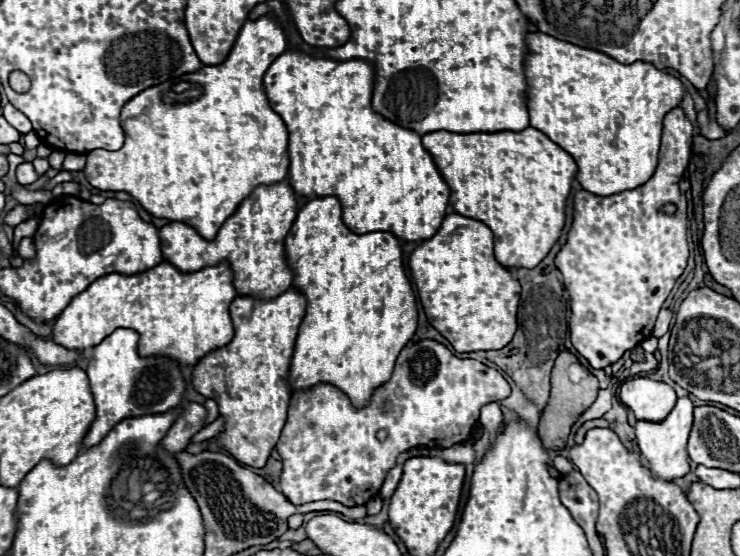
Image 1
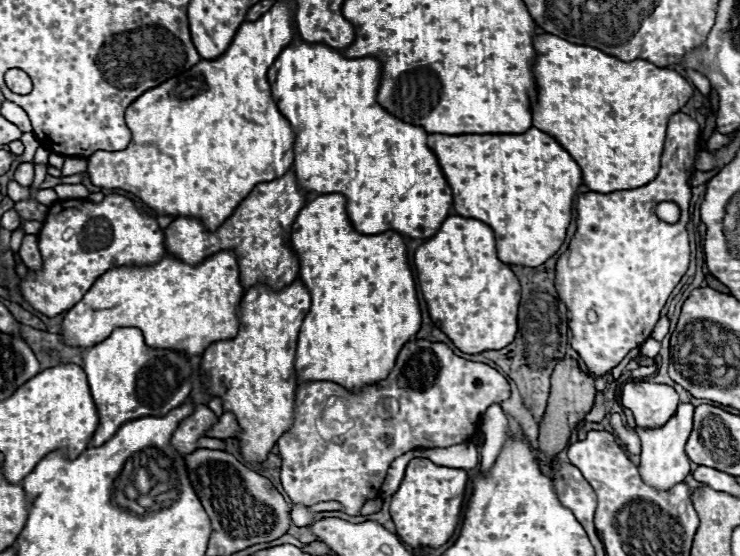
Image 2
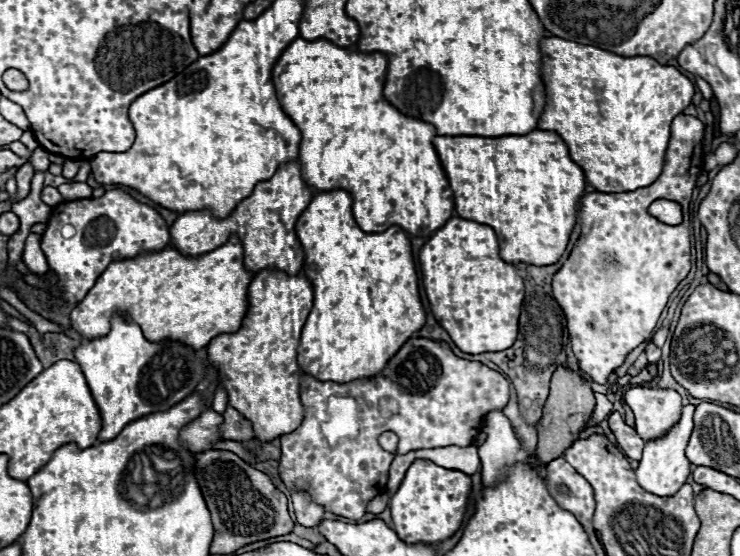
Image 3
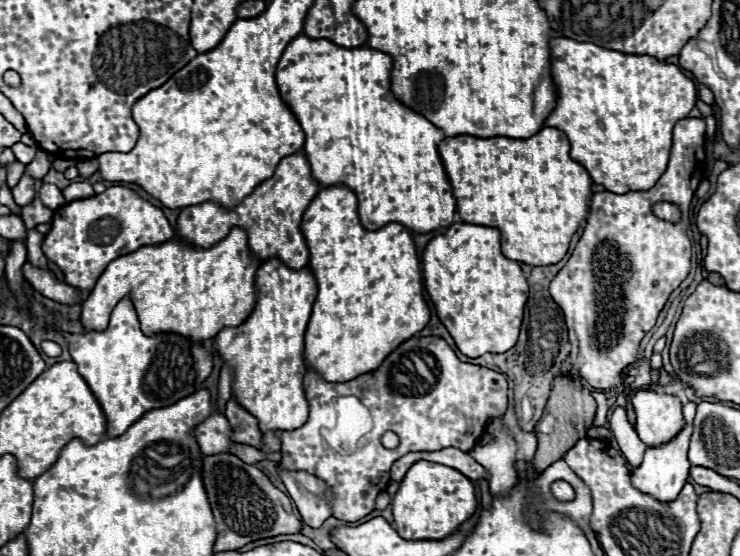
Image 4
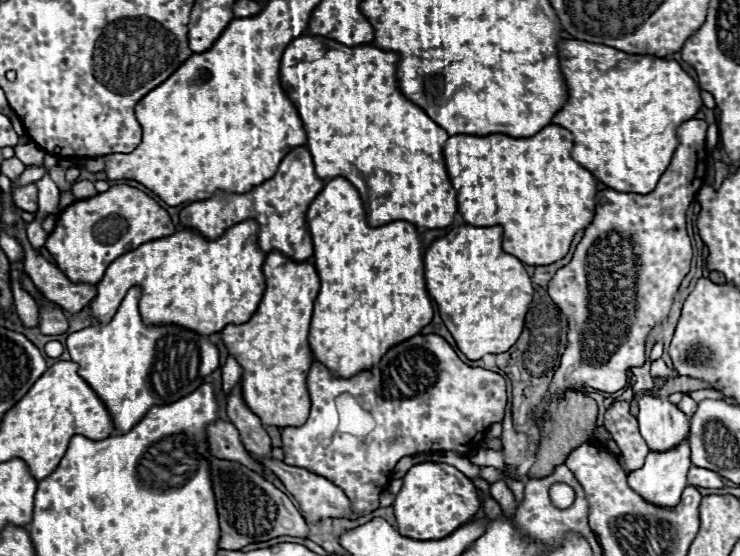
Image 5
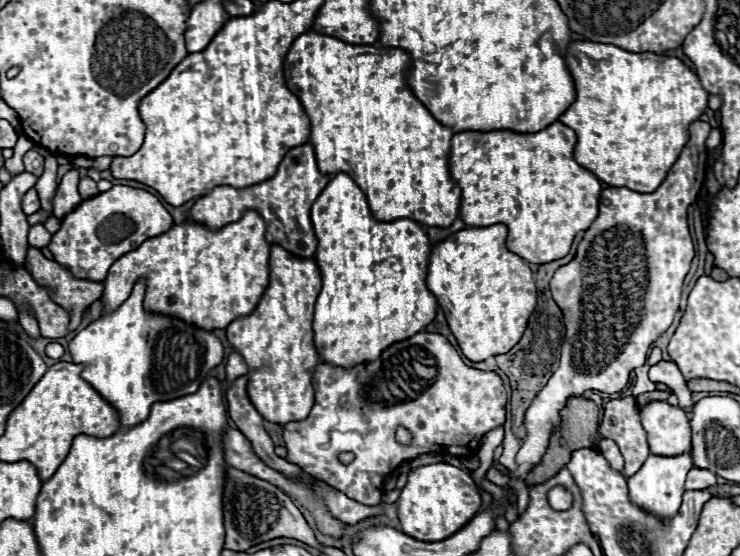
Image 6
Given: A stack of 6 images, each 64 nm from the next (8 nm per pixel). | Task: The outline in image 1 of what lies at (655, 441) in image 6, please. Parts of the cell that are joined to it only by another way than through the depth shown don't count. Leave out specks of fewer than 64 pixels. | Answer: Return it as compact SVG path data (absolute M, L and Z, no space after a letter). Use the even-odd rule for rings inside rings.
M646 376L626 380L620 386L622 404L634 410L638 420L664 420L670 414L670 408L674 408L676 398L676 392L668 384Z

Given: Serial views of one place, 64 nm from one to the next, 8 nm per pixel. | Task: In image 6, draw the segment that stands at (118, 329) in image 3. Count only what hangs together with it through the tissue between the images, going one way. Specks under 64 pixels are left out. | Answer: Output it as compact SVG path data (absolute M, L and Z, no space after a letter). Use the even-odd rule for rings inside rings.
M138 280L128 300L116 312L98 318L68 344L72 360L86 366L82 378L116 408L124 428L146 420L154 402L168 402L196 392L224 356L222 342L212 332L178 318L148 314L142 308L144 290L146 282Z

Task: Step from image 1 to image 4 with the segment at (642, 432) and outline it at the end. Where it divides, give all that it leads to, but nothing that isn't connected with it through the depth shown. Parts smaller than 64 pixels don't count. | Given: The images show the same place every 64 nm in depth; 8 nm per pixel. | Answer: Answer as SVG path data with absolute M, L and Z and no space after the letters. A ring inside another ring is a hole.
M694 402L684 404L684 422L686 422L684 428L670 442L646 448L642 464L632 472L632 484L640 492L646 492L646 494L650 494L650 496L654 496L656 500L662 500L662 502L670 502L670 500L674 500L678 496L678 492L682 490L682 486L688 480L690 462L686 458L686 454L688 454L686 448L688 448L688 442L690 442L693 431L694 412L696 412L696 404Z

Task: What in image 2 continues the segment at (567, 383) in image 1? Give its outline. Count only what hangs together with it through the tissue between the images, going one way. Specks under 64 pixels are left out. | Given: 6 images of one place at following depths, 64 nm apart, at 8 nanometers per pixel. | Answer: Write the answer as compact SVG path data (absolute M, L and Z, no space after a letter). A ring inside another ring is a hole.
M564 356L562 360L558 360L558 364L556 364L556 368L554 368L554 372L552 372L552 390L550 390L548 406L546 406L544 418L540 420L538 450L540 450L544 456L554 458L558 452L566 450L572 428L590 412L590 408L592 408L592 404L594 404L594 396L596 396L594 378L588 376L588 374L584 374L574 358Z

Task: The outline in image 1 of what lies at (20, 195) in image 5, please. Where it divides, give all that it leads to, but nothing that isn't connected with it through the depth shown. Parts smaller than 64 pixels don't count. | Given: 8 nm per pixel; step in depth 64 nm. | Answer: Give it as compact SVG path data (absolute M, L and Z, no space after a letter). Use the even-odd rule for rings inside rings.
M24 162L24 164L20 164L18 170L16 170L16 178L18 178L18 182L20 182L22 186L28 186L28 184L36 182L36 180L38 180L38 174L36 174L32 162Z

